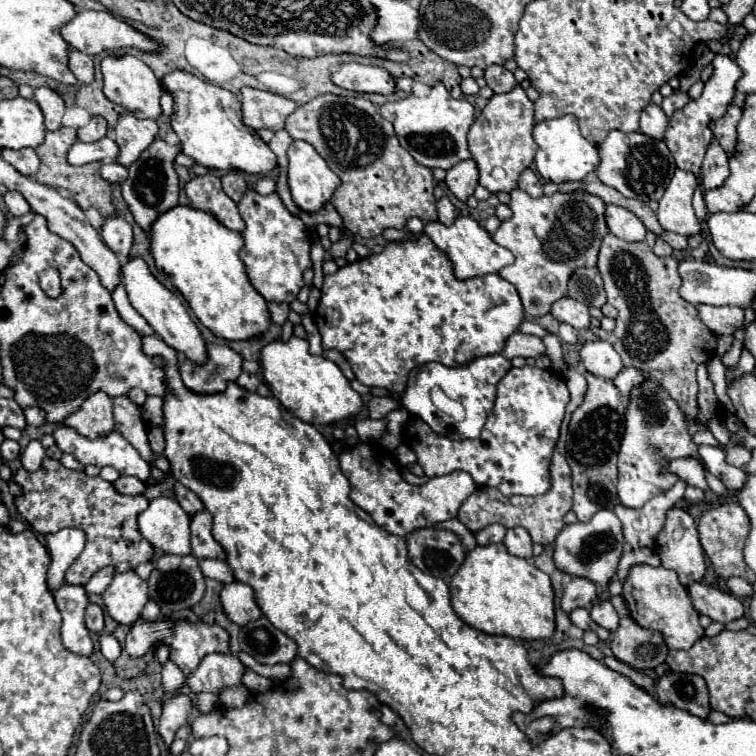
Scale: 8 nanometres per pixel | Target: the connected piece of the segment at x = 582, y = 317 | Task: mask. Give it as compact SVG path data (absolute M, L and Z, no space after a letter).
M563 297L557 303L553 303L551 307L551 315L555 319L559 319L561 323L569 323L575 329L587 329L591 325L591 315L589 315L589 307L571 299L571 297Z

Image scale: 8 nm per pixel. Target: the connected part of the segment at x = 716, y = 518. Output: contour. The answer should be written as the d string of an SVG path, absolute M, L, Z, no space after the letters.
M727 503L721 507L713 507L703 511L703 515L699 517L699 539L703 545L705 555L709 557L715 573L723 579L729 577L743 577L749 583L755 583L755 573L747 567L745 559L743 559L743 543L747 537L747 513L743 511L743 507L739 503Z

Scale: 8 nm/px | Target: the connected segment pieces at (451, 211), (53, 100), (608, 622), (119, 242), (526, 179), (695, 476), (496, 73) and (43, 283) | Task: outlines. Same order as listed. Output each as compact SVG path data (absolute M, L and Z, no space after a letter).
M441 197L437 201L437 213L439 213L439 223L443 225L451 225L455 221L455 207L451 205L451 201L447 197Z
M39 87L35 89L33 101L41 107L43 117L45 117L45 129L55 131L61 127L61 119L65 113L65 103L63 99L49 87Z
M595 601L591 609L591 619L607 631L615 631L619 627L619 615L611 605L611 601Z
M119 215L105 217L101 225L101 237L105 245L113 249L119 257L125 259L129 255L129 249L133 243L133 231L131 231L131 225L123 217Z
M525 169L521 173L521 177L519 177L519 189L525 191L527 195L531 195L531 197L541 197L543 195L543 183L537 177L537 173L531 171L531 169Z
M675 459L675 463L669 463L669 471L677 473L679 479L687 481L693 487L699 487L703 491L707 489L707 481L705 481L705 475L703 475L703 467L695 459Z
M503 65L487 67L485 69L485 81L493 89L493 93L507 93L517 85L517 79L511 71L507 71Z
M49 267L49 269L45 269L43 273L39 273L39 287L43 289L43 293L45 293L49 299L61 297L63 287L61 287L61 279L59 279L57 267Z

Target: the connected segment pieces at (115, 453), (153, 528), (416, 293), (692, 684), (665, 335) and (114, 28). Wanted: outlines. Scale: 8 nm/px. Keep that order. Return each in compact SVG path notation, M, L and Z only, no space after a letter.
M59 425L53 433L53 437L57 439L57 447L67 453L67 455L73 455L79 463L83 463L85 467L87 465L97 465L97 467L113 467L117 469L121 475L135 475L139 477L141 481L147 481L149 477L149 463L141 459L141 455L135 451L135 447L131 447L131 443L127 443L127 439L123 439L123 435L119 435L117 431L111 431L109 435L105 437L99 437L99 439L87 439L83 435L79 435L75 429L71 427L65 427L65 425Z
M157 497L137 517L141 535L163 553L189 555L189 515L171 497Z
M423 235L415 243L389 243L381 253L349 263L333 275L325 275L321 301L313 319L323 337L323 349L341 351L363 385L403 393L407 375L417 365L439 361L445 367L459 367L475 357L501 353L503 343L523 321L523 305L515 287L497 273L459 281L453 275L447 255Z
M663 675L657 681L655 697L661 705L673 705L699 719L707 719L711 711L707 685L699 675Z
M607 233L601 243L597 269L605 281L607 303L619 311L615 319L615 351L621 355L623 365L655 377L683 407L685 415L693 419L699 411L695 371L699 363L707 363L713 357L717 335L699 319L697 307L679 297L677 261L673 257L657 257L645 241L627 243Z
M87 9L77 11L75 17L61 27L61 37L67 41L71 49L77 49L87 55L97 55L105 49L121 49L121 47L135 47L135 49L151 51L151 53L159 49L159 45L153 39L147 39L143 33L135 31L125 21L113 17L109 11L87 11Z

